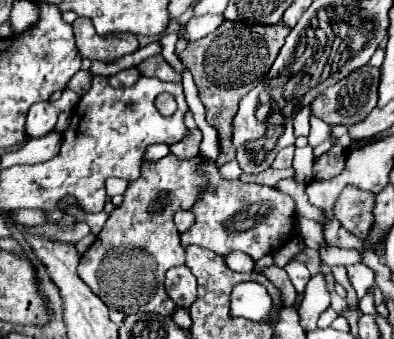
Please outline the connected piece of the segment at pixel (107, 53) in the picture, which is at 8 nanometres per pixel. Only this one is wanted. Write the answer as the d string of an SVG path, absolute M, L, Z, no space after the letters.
M76 18L72 28L76 36L76 46L82 58L112 62L124 54L138 50L138 38L134 34L116 32L116 34L100 36L96 34L94 24L90 24L90 20L86 18Z

